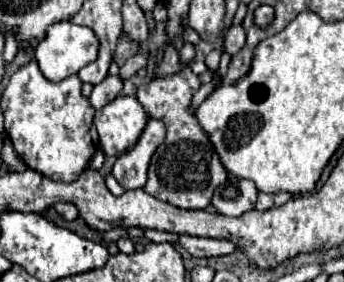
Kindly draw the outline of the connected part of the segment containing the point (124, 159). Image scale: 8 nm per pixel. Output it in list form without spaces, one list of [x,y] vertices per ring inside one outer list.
[[[149,119],[137,145],[117,157],[111,173],[123,189],[141,189],[145,185],[151,155],[155,153],[157,145],[163,143],[163,139],[165,125],[157,119]]]

